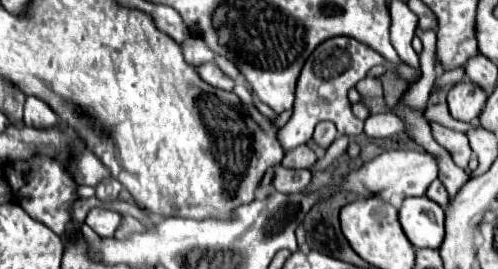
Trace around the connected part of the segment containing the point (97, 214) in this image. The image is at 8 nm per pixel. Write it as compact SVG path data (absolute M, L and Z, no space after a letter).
M92 209L86 215L86 225L92 227L94 231L98 231L102 237L112 237L116 227L120 225L122 215L116 211L108 211L108 209Z

